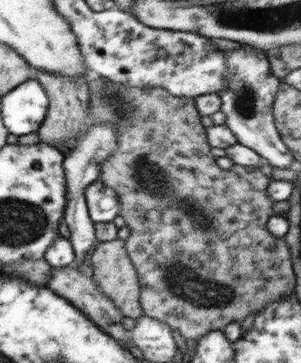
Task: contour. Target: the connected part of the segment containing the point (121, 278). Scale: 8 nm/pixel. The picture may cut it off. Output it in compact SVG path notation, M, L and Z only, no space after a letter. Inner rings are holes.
M112 240L109 242L96 242L96 250L92 254L92 268L96 284L110 301L114 302L116 308L122 310L124 316L140 318L145 313L139 302L140 284L137 270L132 265L125 250L124 240Z

